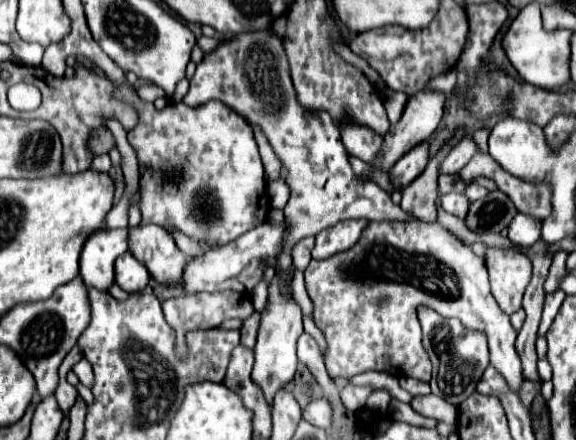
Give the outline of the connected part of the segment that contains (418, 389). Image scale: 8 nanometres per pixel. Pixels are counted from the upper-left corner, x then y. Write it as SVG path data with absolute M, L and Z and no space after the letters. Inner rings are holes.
M400 378L400 386L402 386L404 390L408 390L412 396L430 394L428 382L420 382L420 380L416 380L416 378Z

